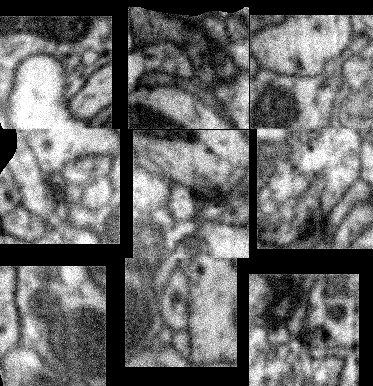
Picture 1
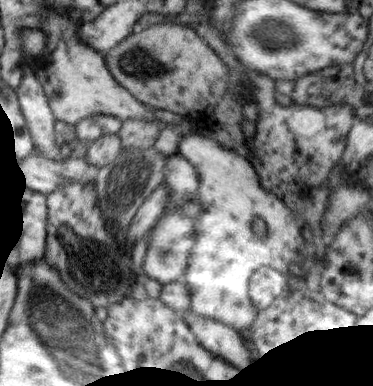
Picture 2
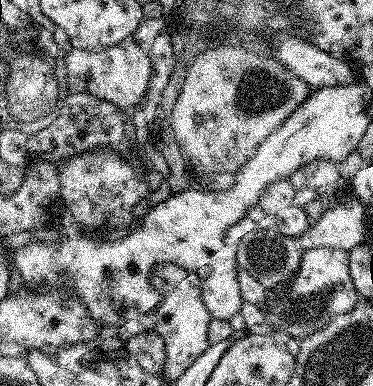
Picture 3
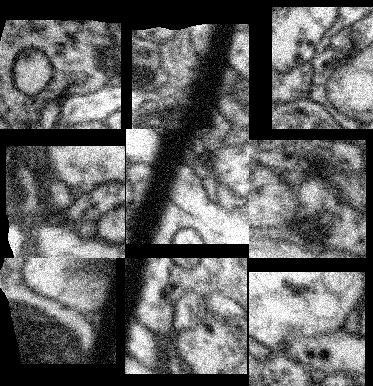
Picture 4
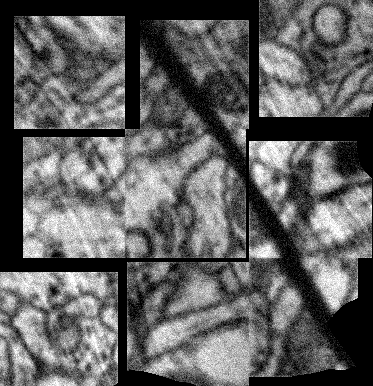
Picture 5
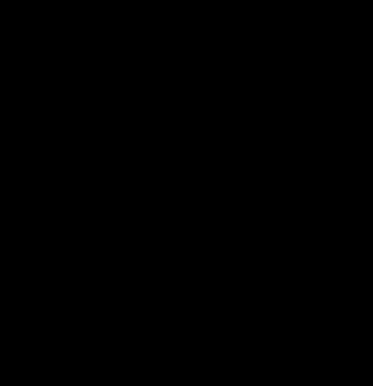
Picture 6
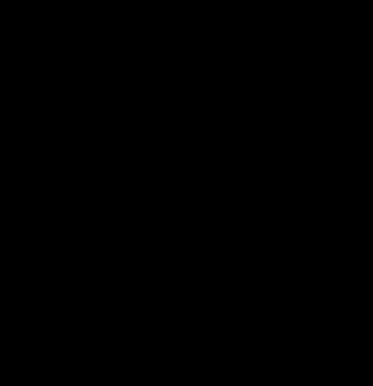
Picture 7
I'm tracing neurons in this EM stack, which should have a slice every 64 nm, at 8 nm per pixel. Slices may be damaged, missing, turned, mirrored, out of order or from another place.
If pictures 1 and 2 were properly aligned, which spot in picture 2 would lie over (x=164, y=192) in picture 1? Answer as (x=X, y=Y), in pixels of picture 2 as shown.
(x=158, y=126)

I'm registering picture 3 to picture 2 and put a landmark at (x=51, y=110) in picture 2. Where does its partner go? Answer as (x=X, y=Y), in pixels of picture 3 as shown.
(x=360, y=137)

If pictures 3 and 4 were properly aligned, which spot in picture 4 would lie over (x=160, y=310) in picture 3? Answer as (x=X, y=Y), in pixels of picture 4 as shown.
(x=175, y=263)

